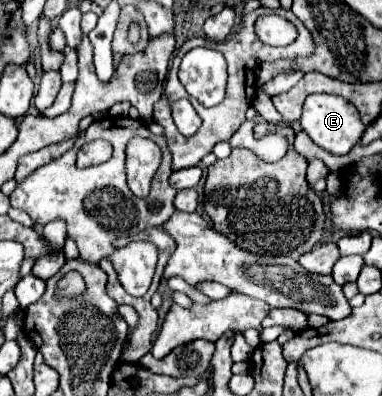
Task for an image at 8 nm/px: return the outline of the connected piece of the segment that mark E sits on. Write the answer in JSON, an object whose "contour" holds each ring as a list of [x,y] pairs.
{"contour":[[[313,94],[303,104],[301,128],[311,136],[311,140],[331,154],[347,154],[363,136],[365,124],[359,120],[357,108],[337,94]]]}

